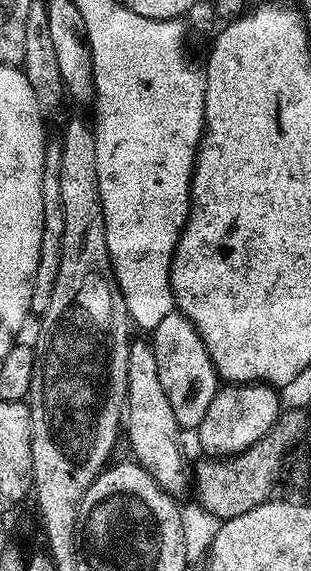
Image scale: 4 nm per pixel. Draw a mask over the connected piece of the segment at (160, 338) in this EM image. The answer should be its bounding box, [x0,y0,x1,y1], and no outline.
[150,309,218,429]

